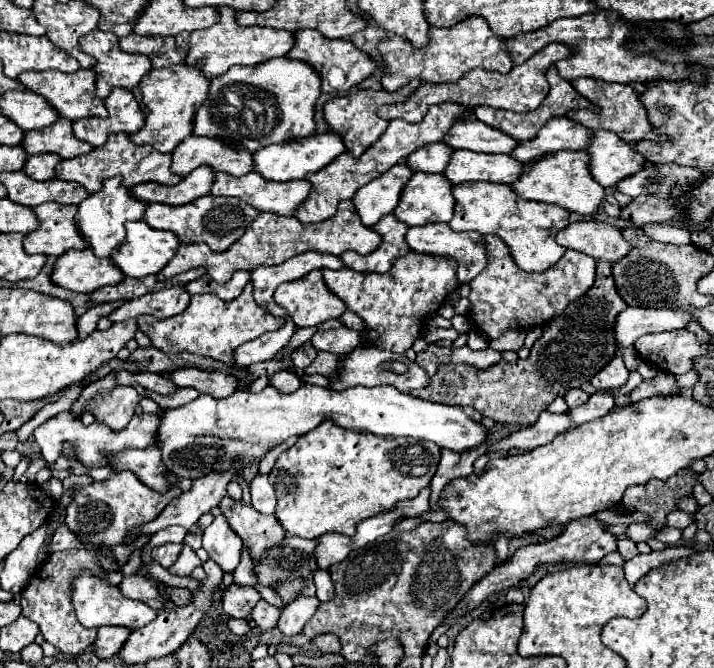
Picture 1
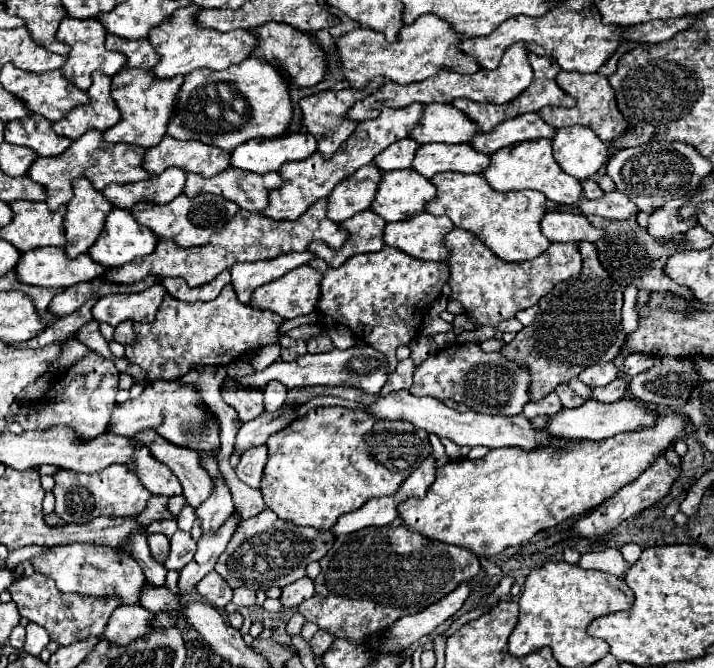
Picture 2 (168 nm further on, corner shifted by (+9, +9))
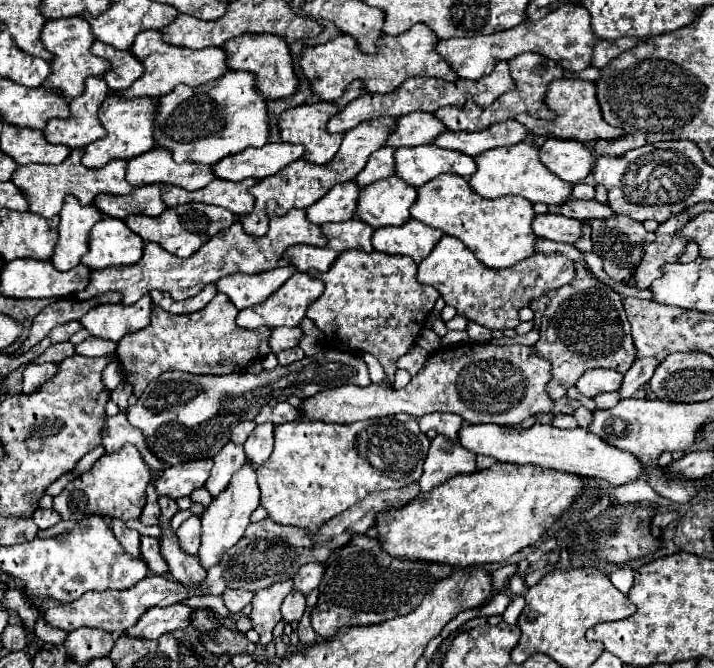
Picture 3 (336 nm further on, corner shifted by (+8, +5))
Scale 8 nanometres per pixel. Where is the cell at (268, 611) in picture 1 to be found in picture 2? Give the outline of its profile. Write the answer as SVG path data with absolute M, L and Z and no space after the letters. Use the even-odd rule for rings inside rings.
M239 587L239 589L233 589L233 599L231 599L235 605L243 605L243 607L251 607L255 603L255 591L247 589L247 587Z

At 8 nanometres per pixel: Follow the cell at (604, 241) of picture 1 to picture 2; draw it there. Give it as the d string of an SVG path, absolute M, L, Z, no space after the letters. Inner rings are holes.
M545 213L541 231L549 241L591 241L601 239L601 229L593 227L585 215L575 213Z

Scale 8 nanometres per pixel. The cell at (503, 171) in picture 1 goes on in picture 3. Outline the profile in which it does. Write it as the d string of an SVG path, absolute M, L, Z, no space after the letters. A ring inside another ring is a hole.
M420 145L396 151L396 175L406 183L420 187L442 173L472 177L476 161L458 151L448 151L438 145Z

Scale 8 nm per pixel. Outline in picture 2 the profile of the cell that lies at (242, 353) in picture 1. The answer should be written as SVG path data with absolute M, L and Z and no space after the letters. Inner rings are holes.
M303 251L303 253L279 255L277 259L269 259L261 263L235 263L231 267L231 285L237 293L237 299L241 303L249 303L257 287L283 277L287 271L301 267L311 259L315 259L315 255L309 251Z

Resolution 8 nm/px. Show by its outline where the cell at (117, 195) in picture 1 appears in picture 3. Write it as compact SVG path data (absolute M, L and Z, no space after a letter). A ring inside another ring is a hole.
M74 195L64 197L64 207L60 211L58 225L60 239L52 255L52 265L58 271L70 271L80 263L82 255L86 255L90 247L90 229L102 217L102 211L98 211L94 205L82 205Z

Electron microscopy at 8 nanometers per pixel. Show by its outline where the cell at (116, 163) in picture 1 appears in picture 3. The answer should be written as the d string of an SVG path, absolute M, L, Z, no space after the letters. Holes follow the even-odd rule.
M74 149L70 153L70 157L66 157L62 163L58 165L24 165L18 167L12 175L12 183L18 185L22 189L22 193L28 197L30 201L30 211L44 215L46 219L50 219L52 215L58 215L64 203L64 195L72 193L80 199L82 205L90 205L96 195L100 193L114 193L114 195L126 195L134 189L134 185L130 185L126 181L126 165L128 161L124 159L114 159L110 163L106 163L102 169L90 169L82 165L82 155L84 149Z

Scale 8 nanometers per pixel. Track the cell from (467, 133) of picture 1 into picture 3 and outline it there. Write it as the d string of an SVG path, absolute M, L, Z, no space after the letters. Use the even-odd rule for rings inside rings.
M416 111L414 115L404 115L398 119L398 129L390 135L386 145L390 147L416 147L434 143L438 135L446 133L440 119L436 115L426 115L424 111Z

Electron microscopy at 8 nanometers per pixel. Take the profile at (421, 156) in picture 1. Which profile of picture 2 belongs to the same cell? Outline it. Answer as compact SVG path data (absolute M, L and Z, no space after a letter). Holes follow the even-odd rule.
M405 137L405 139L401 139L401 141L395 141L395 143L389 145L387 149L383 149L383 151L373 159L373 163L375 163L379 169L383 169L383 171L409 169L417 147L419 147L419 143L415 143L413 139Z

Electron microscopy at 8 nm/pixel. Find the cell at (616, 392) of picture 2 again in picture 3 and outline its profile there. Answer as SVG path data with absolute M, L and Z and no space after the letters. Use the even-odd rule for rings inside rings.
M652 357L650 359L638 359L638 361L634 361L634 365L624 373L624 381L622 381L620 389L618 389L620 397L634 397L634 393L642 385L646 385L650 381L656 365L658 365L658 361L652 359Z

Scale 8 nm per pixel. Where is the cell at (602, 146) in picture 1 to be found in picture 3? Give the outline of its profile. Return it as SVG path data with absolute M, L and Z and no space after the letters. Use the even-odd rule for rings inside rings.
M550 137L540 147L542 163L570 185L584 181L594 167L594 153L578 141Z

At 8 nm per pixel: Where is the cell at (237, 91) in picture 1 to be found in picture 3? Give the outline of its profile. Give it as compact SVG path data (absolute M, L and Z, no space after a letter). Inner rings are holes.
M226 71L220 79L204 83L202 87L186 87L180 83L170 95L160 99L154 137L158 147L174 153L176 163L196 161L214 165L246 147L262 147L268 143L268 105L266 99L258 95L258 89L254 89L254 75L250 75L250 71Z

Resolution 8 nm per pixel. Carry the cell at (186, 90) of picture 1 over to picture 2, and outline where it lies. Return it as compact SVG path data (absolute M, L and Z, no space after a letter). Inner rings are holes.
M121 69L111 83L111 97L121 113L117 125L103 133L107 143L129 143L139 147L153 147L165 137L165 123L169 123L169 115L173 111L173 99L181 87L183 77L173 79L149 79L149 71L129 71Z

